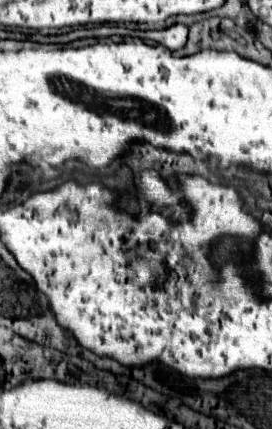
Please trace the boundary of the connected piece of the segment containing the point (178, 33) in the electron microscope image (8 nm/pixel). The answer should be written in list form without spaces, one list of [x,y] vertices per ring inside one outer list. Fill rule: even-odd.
[[[176,23],[168,29],[162,31],[124,31],[126,35],[132,37],[140,37],[140,39],[148,39],[148,41],[156,41],[164,47],[168,47],[170,51],[182,49],[186,45],[186,37],[188,37],[188,27],[182,23]]]

